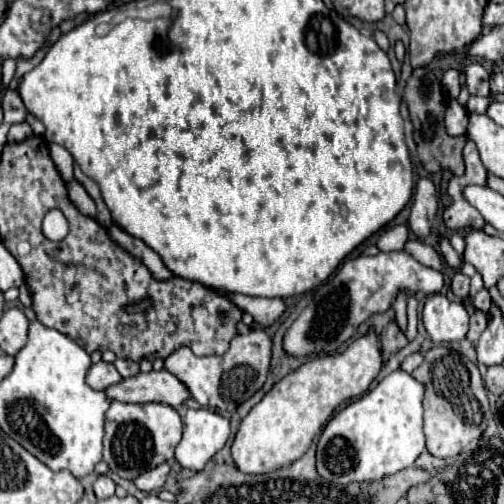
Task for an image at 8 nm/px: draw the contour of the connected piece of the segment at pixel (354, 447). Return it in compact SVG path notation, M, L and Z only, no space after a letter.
M393 371L385 379L377 383L375 389L349 403L343 411L339 411L323 429L321 439L317 443L317 473L331 483L349 485L363 481L377 481L389 475L395 475L407 467L413 467L415 459L425 451L425 435L423 435L423 385L415 381L405 371Z

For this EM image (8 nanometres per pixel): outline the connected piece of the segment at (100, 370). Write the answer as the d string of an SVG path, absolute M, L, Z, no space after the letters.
M95 363L95 365L91 365L91 369L89 369L89 373L87 373L87 383L95 389L95 391L105 391L105 389L109 389L111 385L117 385L117 383L121 383L121 375L119 375L119 371L115 369L115 365L113 363Z

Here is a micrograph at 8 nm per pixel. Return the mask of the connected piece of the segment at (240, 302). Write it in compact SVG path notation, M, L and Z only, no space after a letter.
M229 295L229 297L241 311L249 313L257 323L265 327L273 325L285 311L285 303L281 299L263 299L247 295Z

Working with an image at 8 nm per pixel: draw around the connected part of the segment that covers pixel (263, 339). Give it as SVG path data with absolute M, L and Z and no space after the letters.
M255 329L249 335L237 335L223 357L197 357L189 347L181 347L165 359L165 369L179 377L191 391L191 397L203 407L235 411L243 401L263 387L269 373L271 347L271 337L263 329Z

